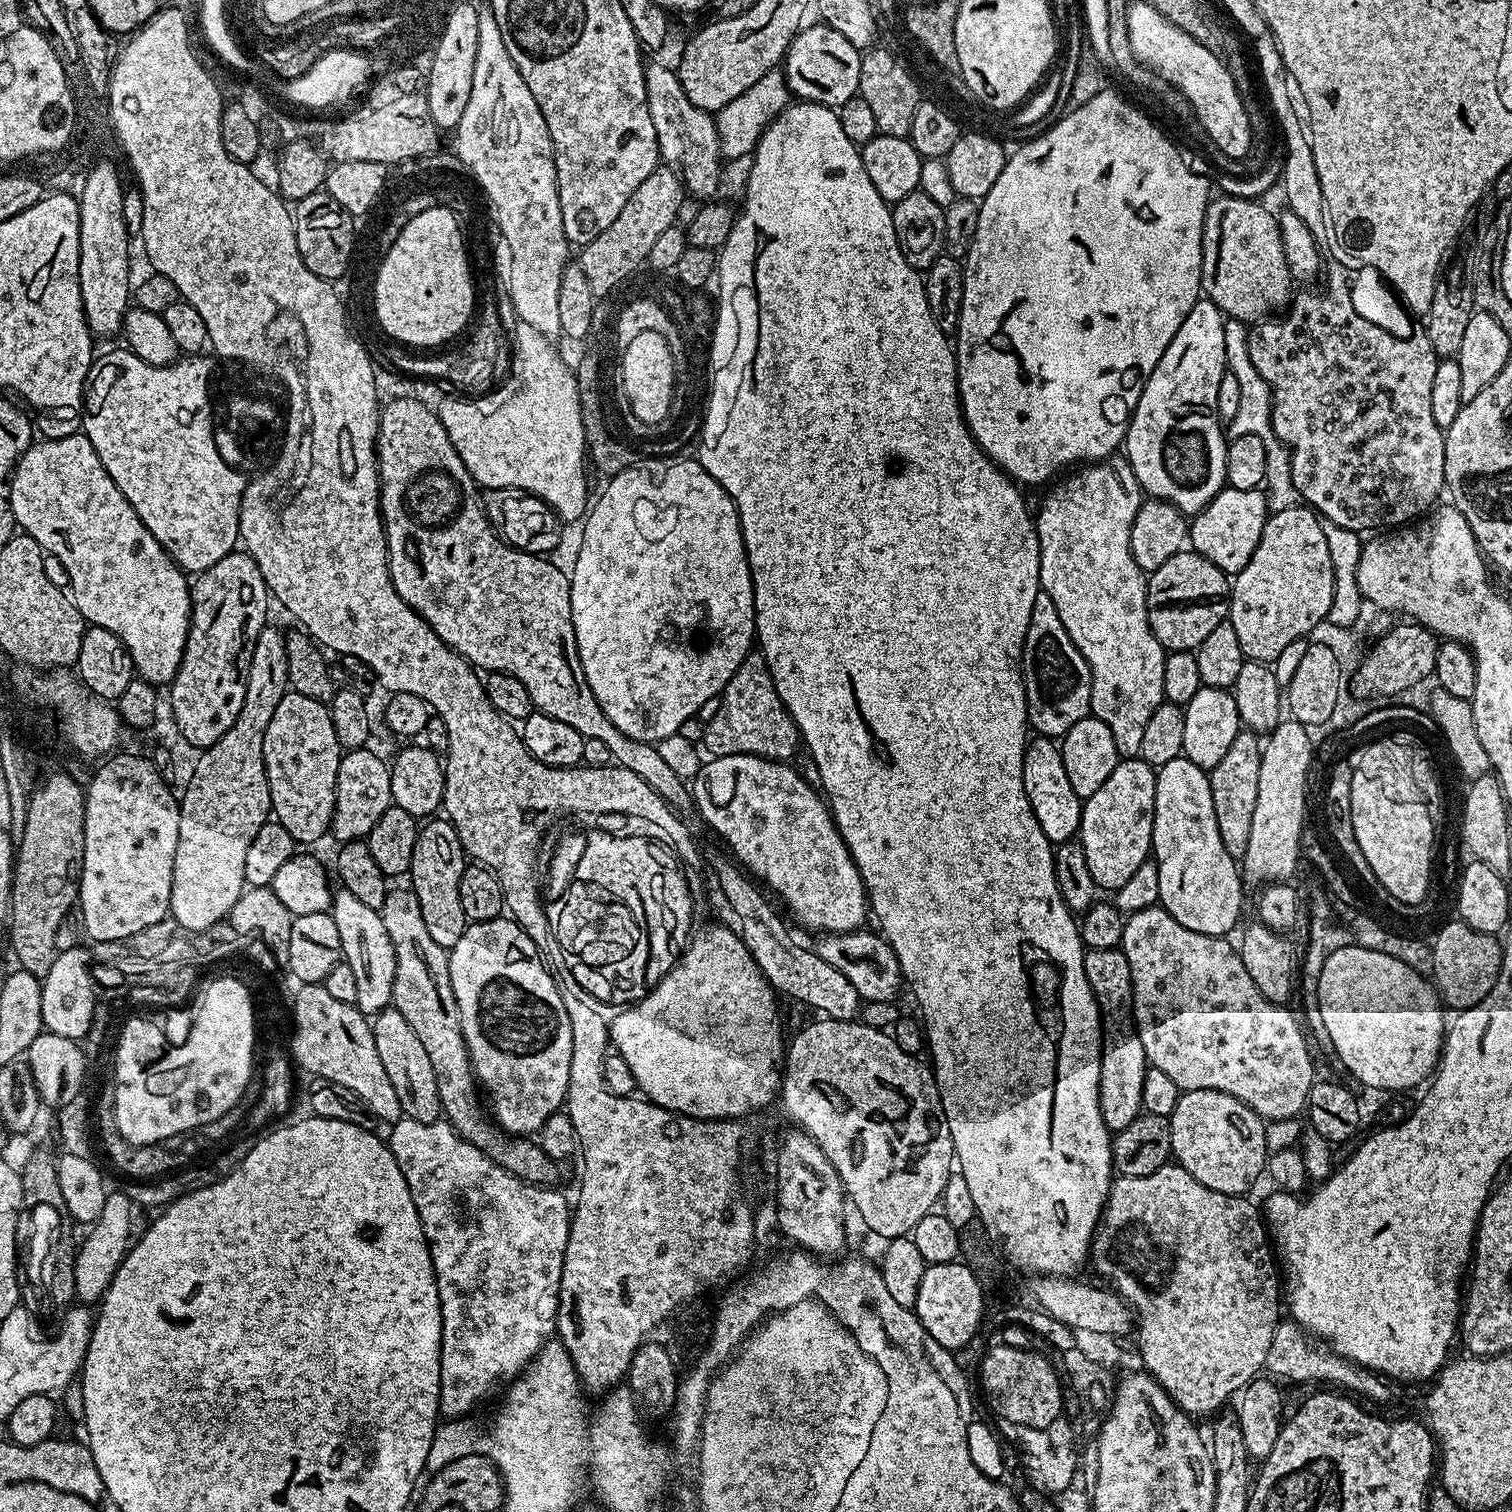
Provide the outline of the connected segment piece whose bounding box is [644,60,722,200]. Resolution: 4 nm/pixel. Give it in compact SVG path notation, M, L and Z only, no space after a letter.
M655 60L645 65L646 104L653 119L654 132L658 136L661 161L675 168L684 183L684 189L700 200L711 199L720 184L719 136L715 117L694 106L677 76L677 71L664 68Z

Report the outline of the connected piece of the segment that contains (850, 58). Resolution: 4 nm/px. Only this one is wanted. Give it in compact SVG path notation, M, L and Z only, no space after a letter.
M823 22L815 23L801 27L796 33L788 47L788 54L782 61L782 71L793 97L813 104L827 104L835 110L842 102L859 93L862 52L846 42L846 38L838 34L838 30L829 28Z

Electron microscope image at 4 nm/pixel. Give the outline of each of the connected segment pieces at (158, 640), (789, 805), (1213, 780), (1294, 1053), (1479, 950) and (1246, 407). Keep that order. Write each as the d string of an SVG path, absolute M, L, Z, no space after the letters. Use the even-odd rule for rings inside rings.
M78 431L66 438L44 438L32 443L13 468L8 486L8 504L17 525L34 537L51 559L53 556L64 567L70 599L85 621L91 627L110 630L110 634L123 642L139 679L153 686L171 685L180 669L188 628L192 625L190 580L184 569L168 557L168 552L156 541L154 534L146 530L134 506L130 506L114 478L110 478L106 466L102 466L102 458L98 458L90 438Z
M717 756L709 759L709 761L709 764L708 761L701 763L695 779L691 781L690 791L694 801L694 808L698 813L698 816L700 812L701 818L725 840L723 843L730 849L731 855L735 857L735 859L739 861L739 863L743 865L743 867L747 869L747 871L751 873L751 875L755 877L769 893L777 892L777 894L780 895L781 901L779 900L779 903L781 905L784 903L785 906L788 907L789 913L787 912L787 915L789 917L792 915L802 927L809 928L810 931L816 932L815 934L857 931L857 929L865 923L863 922L864 915L867 917L870 912L868 894L864 891L864 883L860 877L858 866L854 862L854 858L850 854L850 850L846 846L842 834L836 828L836 822L832 818L825 797L821 795L815 787L812 789L811 786L791 768L793 765L788 762L766 760L762 756Z
M1241 730L1230 750L1226 750L1222 762L1208 772L1210 794L1214 794L1214 818L1218 818L1218 834L1222 834L1222 846L1231 856L1242 858L1246 846L1250 846L1250 826L1254 822L1254 805L1258 803L1258 770L1262 740L1255 731Z
M1158 904L1154 907L1146 907L1144 910L1136 911L1134 913L1129 913L1124 921L1124 933L1120 939L1120 948L1126 954L1126 962L1130 962L1130 978L1132 979L1132 1015L1134 1017L1134 1023L1138 1034L1142 1038L1142 1046L1146 1050L1146 1058L1148 1059L1149 1065L1158 1070L1162 1070L1162 1074L1167 1074L1169 1078L1176 1083L1180 1089L1185 1092L1190 1090L1222 1090L1226 1094L1230 1094L1234 1098L1238 1098L1246 1106L1250 1106L1258 1115L1263 1116L1265 1121L1270 1120L1285 1120L1291 1116L1299 1117L1301 1113L1305 1111L1306 1105L1308 1103L1308 1095L1312 1089L1314 1083L1314 1075L1312 1076L1312 1056L1308 1053L1308 1044L1304 1041L1304 1032L1300 1029L1300 1024L1298 1021L1292 1017L1291 1007L1275 1004L1270 1002L1264 995L1258 991L1254 991L1252 983L1250 982L1250 974L1246 974L1246 966L1242 966L1242 958L1240 957L1239 951L1235 947L1232 948L1228 945L1229 941L1222 936L1211 936L1210 934L1198 934L1194 930L1186 930L1186 926L1182 926L1182 922L1178 922L1168 911L1161 908ZM1252 1008L1252 1024L1244 1024L1244 1019L1248 1016L1248 1011Z
M1453 918L1437 930L1436 937L1431 937L1430 943L1433 950L1431 979L1441 1001L1452 1010L1463 1010L1482 1003L1500 973L1494 958L1501 955L1501 941L1493 933L1474 930L1463 920Z
M1225 319L1224 333L1226 334L1226 358L1228 359L1227 371L1238 378L1238 414L1227 425L1226 432L1229 437L1242 434L1258 434L1266 446L1266 474L1264 475L1267 487L1266 495L1269 505L1284 506L1289 503L1288 492L1293 491L1292 486L1292 457L1289 449L1274 434L1272 429L1272 391L1268 383L1254 370L1254 362L1250 360L1248 349L1249 329L1242 321Z

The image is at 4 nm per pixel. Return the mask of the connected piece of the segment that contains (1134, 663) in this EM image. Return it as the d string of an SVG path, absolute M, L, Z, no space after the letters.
M1120 454L1089 463L1080 470L1076 477L1068 476L1061 484L1053 483L1040 504L1040 513L1035 513L1040 543L1040 586L1043 592L1050 594L1054 606L1058 606L1058 618L1062 618L1062 626L1066 626L1066 634L1070 634L1074 646L1078 646L1082 658L1086 658L1090 666L1091 715L1110 726L1121 758L1136 758L1150 714L1165 703L1162 666L1166 649L1150 630L1146 573L1134 562L1130 550L1130 530L1142 503L1142 489L1134 470Z

